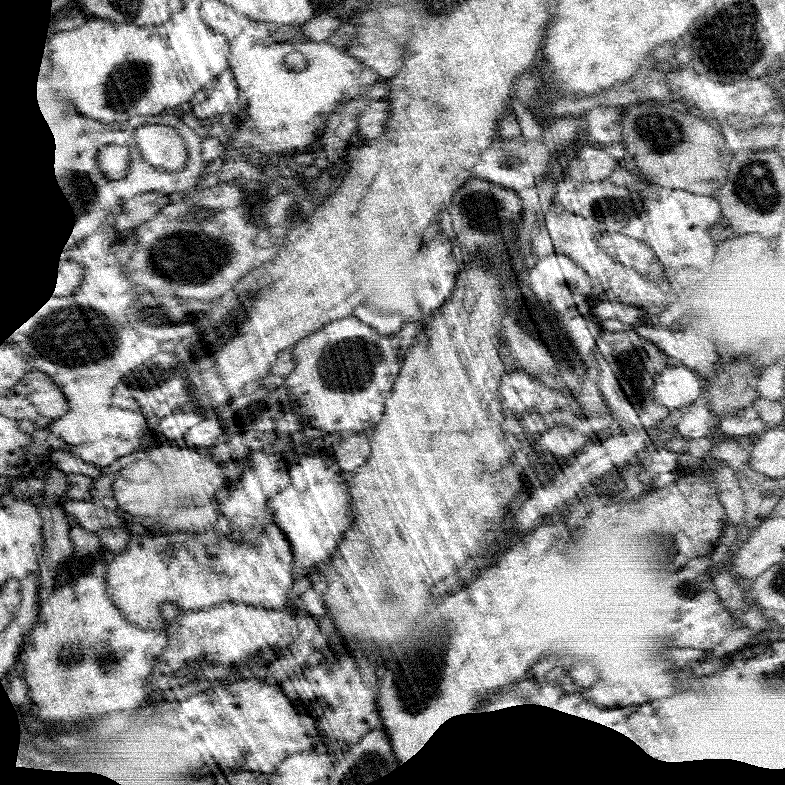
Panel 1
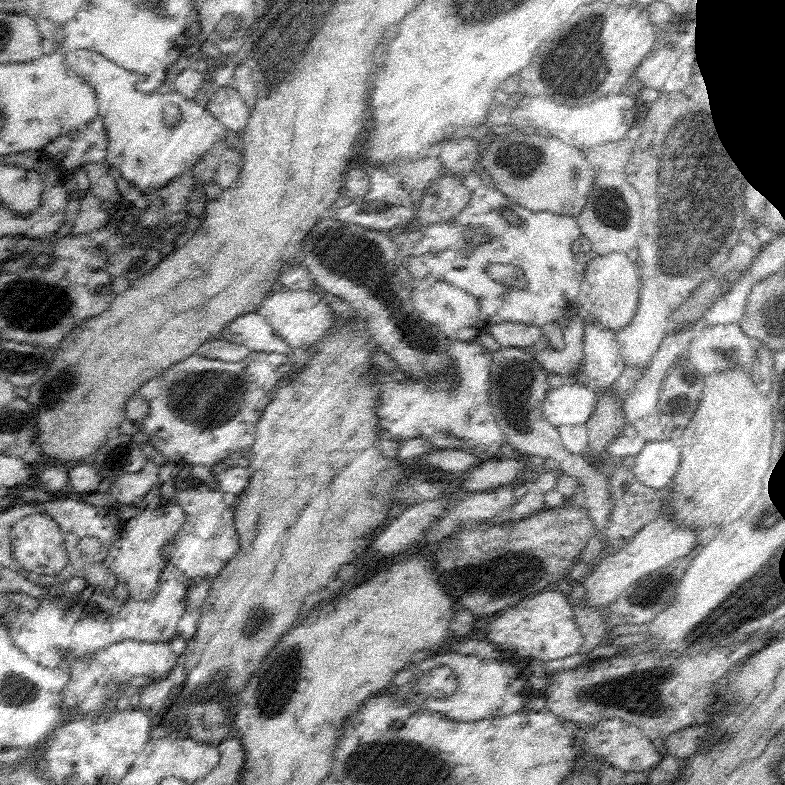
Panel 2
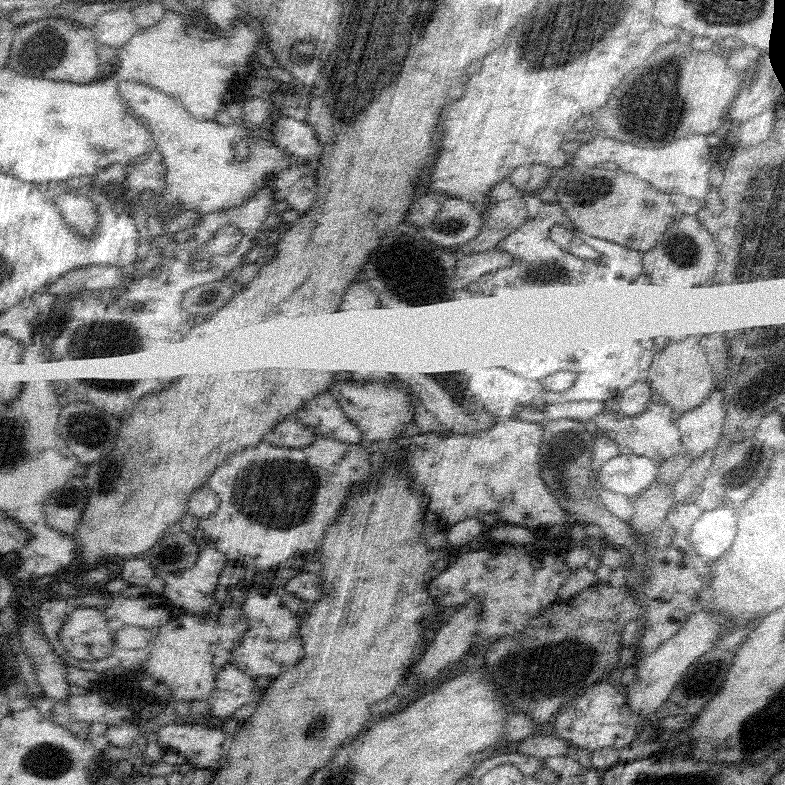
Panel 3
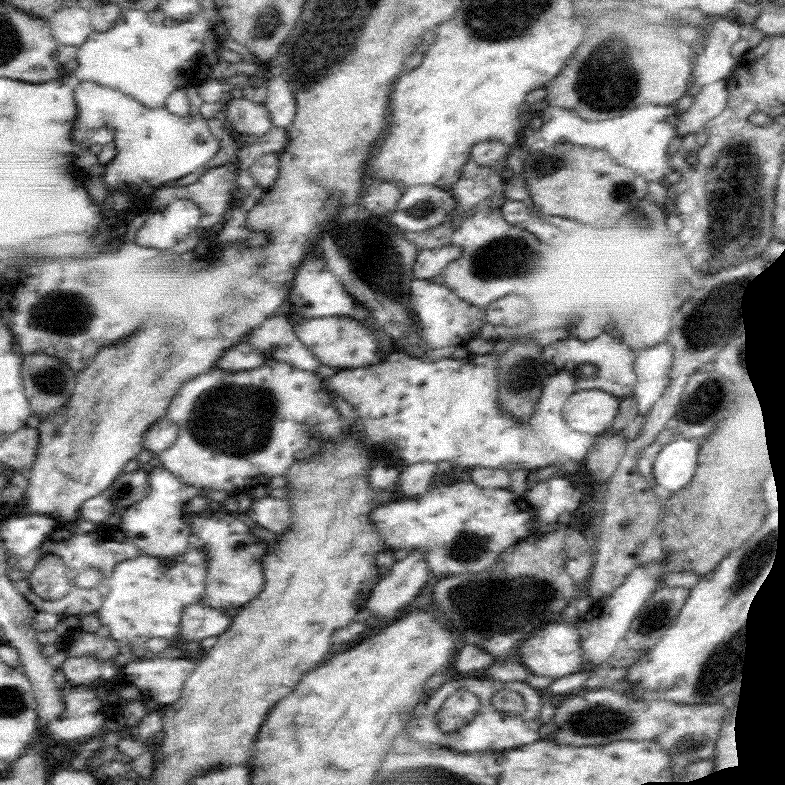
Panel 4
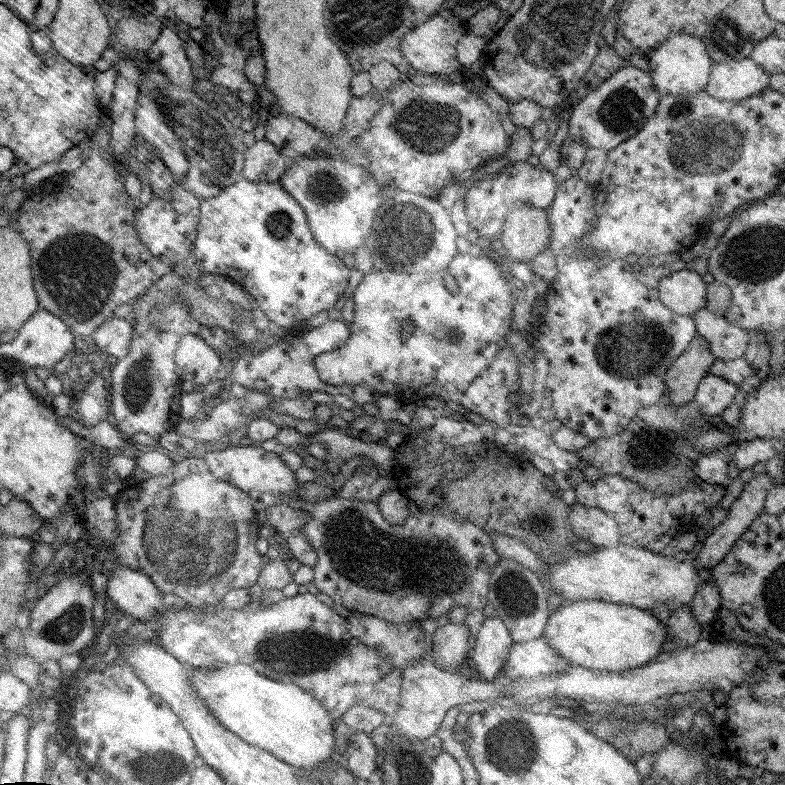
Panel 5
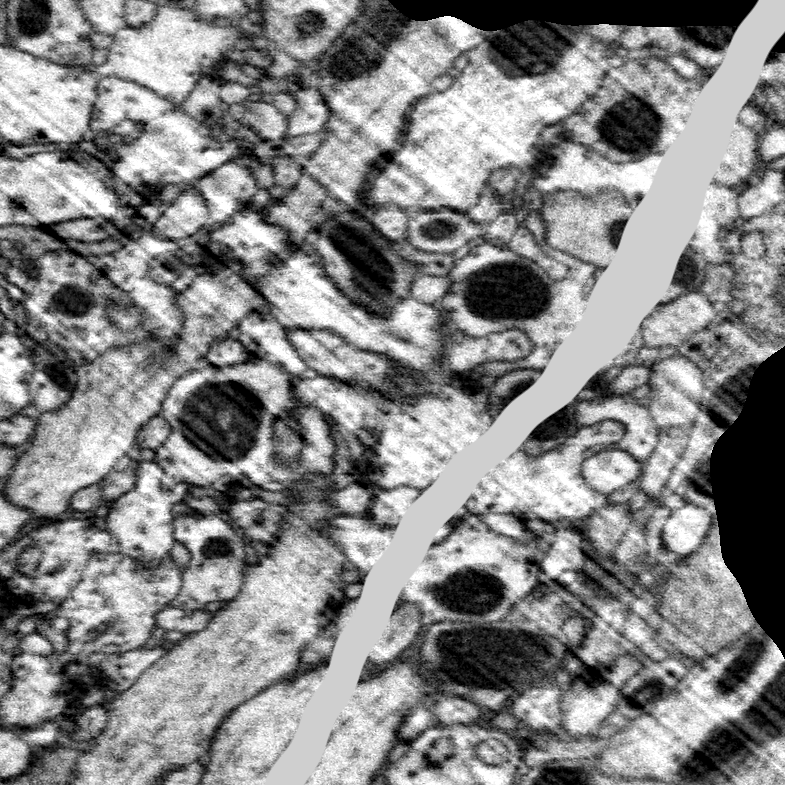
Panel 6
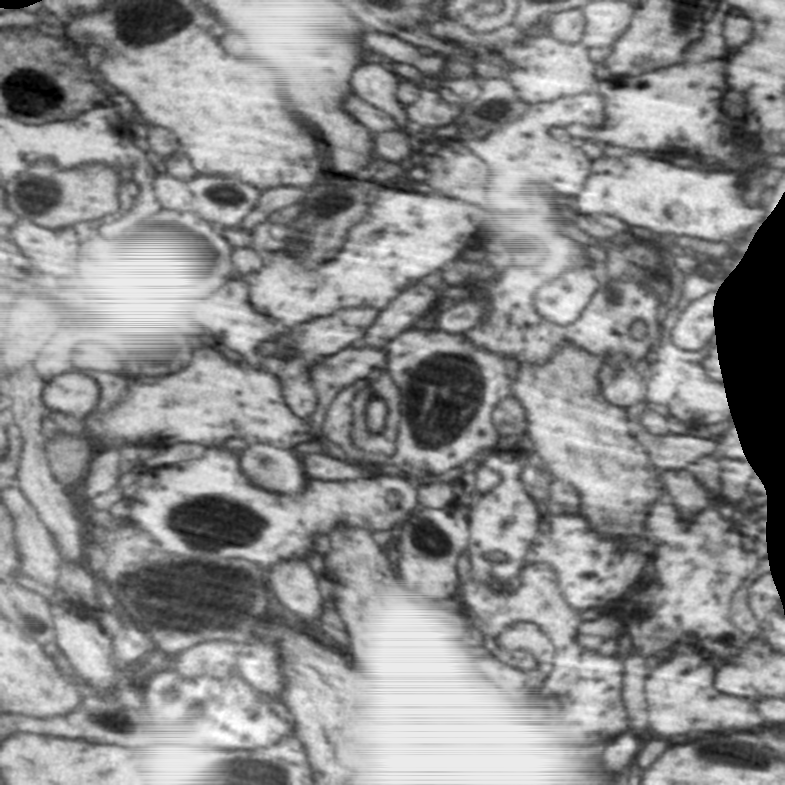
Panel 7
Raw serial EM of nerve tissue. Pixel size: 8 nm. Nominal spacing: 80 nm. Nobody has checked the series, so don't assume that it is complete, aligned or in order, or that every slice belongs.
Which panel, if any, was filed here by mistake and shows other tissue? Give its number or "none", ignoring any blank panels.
5

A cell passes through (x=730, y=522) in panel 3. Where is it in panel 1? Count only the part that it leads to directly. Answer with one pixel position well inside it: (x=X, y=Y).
(x=775, y=449)

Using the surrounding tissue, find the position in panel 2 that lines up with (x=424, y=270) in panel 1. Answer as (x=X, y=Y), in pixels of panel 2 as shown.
(x=280, y=308)

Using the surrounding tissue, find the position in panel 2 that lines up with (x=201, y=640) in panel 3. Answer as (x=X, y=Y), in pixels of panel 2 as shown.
(x=152, y=542)

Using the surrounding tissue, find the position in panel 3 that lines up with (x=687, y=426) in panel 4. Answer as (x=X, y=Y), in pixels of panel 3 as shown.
(x=731, y=492)

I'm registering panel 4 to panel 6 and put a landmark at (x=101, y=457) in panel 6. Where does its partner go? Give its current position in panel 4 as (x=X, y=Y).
(x=109, y=465)

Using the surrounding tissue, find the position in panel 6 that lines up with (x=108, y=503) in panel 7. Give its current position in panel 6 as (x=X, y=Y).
(x=563, y=579)

